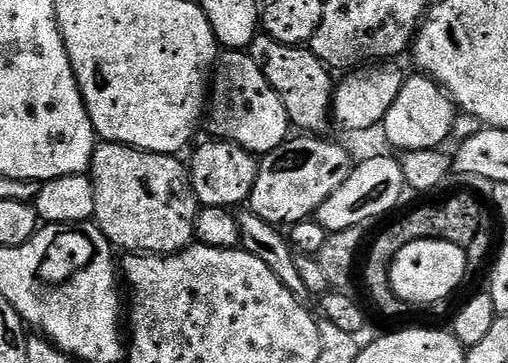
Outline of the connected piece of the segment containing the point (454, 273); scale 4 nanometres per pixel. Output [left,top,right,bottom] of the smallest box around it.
[390,240,469,305]

